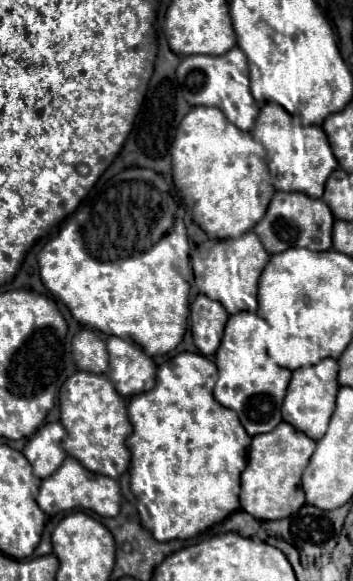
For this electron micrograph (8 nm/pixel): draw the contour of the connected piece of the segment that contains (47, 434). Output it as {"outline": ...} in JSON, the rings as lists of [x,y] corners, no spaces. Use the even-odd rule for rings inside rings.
{"outline":[[[47,423],[43,425],[25,445],[23,455],[33,467],[33,475],[39,479],[49,477],[67,457],[65,449],[61,447],[63,439],[67,437],[65,427],[57,423]]]}

